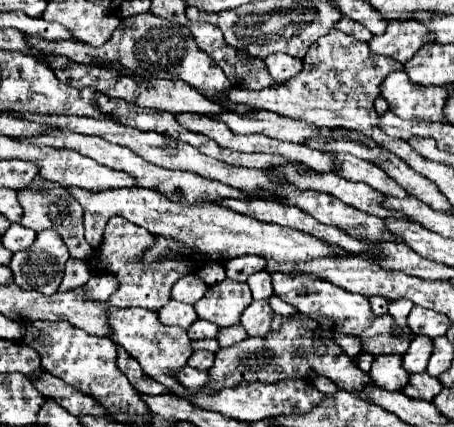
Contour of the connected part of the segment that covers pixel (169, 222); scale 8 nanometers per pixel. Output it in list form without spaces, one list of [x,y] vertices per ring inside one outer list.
[[[67,188],[69,194],[83,206],[87,218],[87,236],[85,240],[97,248],[103,238],[103,230],[107,220],[113,216],[123,216],[129,222],[147,228],[151,234],[169,236],[175,240],[183,240],[187,246],[195,246],[201,250],[205,258],[213,258],[217,262],[225,262],[227,258],[243,256],[243,254],[257,254],[265,260],[287,262],[287,260],[313,260],[313,258],[327,258],[335,256],[325,242],[309,236],[305,232],[297,232],[293,228],[283,228],[277,224],[259,222],[235,210],[217,206],[217,204],[201,204],[201,206],[181,206],[179,202],[171,202],[157,190],[149,188],[119,188],[119,190],[103,190],[103,192],[89,192]]]

